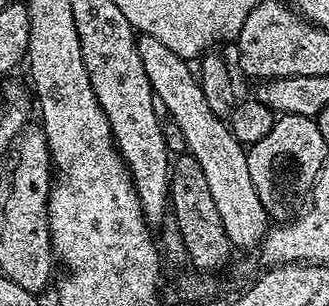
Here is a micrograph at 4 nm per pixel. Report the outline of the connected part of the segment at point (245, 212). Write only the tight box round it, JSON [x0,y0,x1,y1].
[136,35,270,248]

